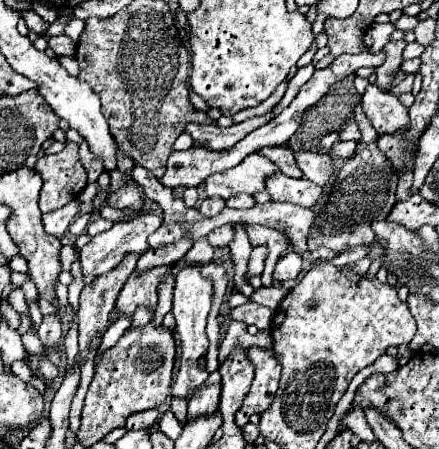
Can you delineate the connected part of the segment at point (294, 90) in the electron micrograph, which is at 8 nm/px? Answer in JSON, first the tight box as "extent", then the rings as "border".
{"extent":[272,64,315,116],"border":[[[309,64],[305,67],[298,68],[299,70],[295,74],[294,78],[292,78],[288,82],[287,90],[281,99],[281,101],[272,109],[272,113],[274,116],[279,115],[295,98],[298,93],[300,87],[304,85],[311,77],[315,71],[315,66]]]}

